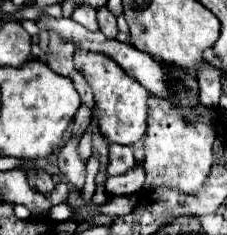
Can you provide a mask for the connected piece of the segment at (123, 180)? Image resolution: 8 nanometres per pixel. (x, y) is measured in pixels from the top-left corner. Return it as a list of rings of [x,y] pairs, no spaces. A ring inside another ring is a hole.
[[[137,164],[127,174],[109,178],[105,184],[105,194],[111,200],[117,196],[131,196],[133,192],[139,192],[143,188],[143,180],[145,180],[145,170],[141,164]]]

